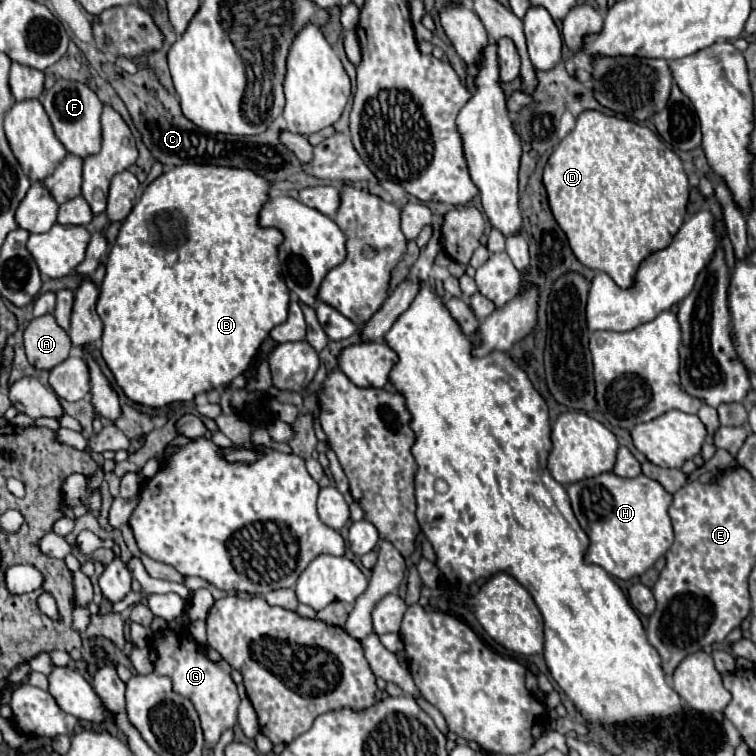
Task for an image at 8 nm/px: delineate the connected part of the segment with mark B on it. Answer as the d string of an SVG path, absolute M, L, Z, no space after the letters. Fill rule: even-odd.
M180 165L166 173L162 173L156 181L152 181L140 201L134 205L132 213L120 227L120 233L110 249L108 261L106 261L106 277L100 285L100 297L98 297L98 315L104 323L102 333L102 357L106 365L110 367L116 383L124 391L124 395L140 403L144 407L164 409L170 403L180 401L192 401L198 393L208 393L212 389L226 389L238 375L242 375L248 365L252 363L258 347L268 337L272 327L280 325L288 317L288 287L282 279L282 269L278 261L278 245L282 243L282 235L276 229L264 229L258 225L258 213L264 201L268 201L268 181L256 175L254 171L240 171L232 167L192 167L192 165ZM180 213L186 223L186 243L180 247Z

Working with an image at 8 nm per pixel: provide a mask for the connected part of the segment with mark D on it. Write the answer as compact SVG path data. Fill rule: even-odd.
M584 111L578 115L576 119L576 127L560 141L560 145L554 149L554 153L550 155L548 159L548 165L544 167L544 187L548 191L548 201L550 201L550 209L556 217L556 221L560 223L562 231L566 233L568 237L568 243L572 253L576 255L576 259L586 265L588 269L592 271L604 271L606 275L612 277L612 281L620 287L620 289L630 289L634 287L634 281L636 281L636 271L638 267L642 265L642 261L656 253L656 251L662 251L666 249L674 235L678 233L678 229L682 227L684 223L684 215L686 215L686 205L688 205L688 177L686 177L686 171L684 171L684 165L680 161L680 157L674 153L674 151L664 143L656 133L652 133L648 127L644 125L638 125L636 121L624 116L619 115L604 115L600 111Z

